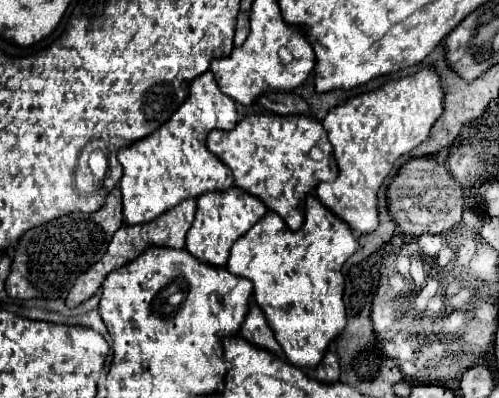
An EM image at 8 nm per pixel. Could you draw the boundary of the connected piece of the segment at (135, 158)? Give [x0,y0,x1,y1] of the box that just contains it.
[118,70,236,226]

